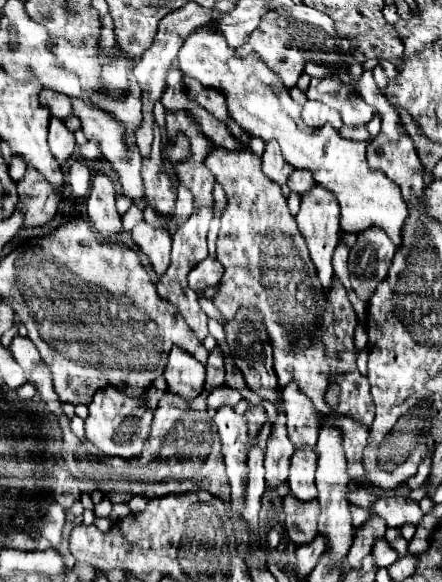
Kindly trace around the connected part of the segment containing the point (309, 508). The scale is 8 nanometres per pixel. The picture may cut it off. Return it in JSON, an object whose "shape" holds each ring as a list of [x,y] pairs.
{"shape":[[[292,493],[284,497],[284,513],[286,513],[286,531],[292,543],[304,545],[310,543],[318,535],[318,501],[300,501]]]}

